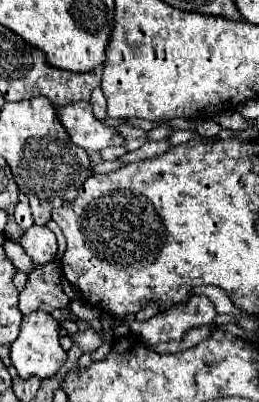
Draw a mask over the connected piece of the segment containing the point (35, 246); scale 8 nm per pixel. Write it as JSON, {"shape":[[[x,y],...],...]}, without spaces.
{"shape":[[[32,225],[30,229],[26,229],[20,235],[18,243],[36,265],[44,265],[52,261],[58,251],[56,235],[48,227],[40,227],[40,225]]]}

